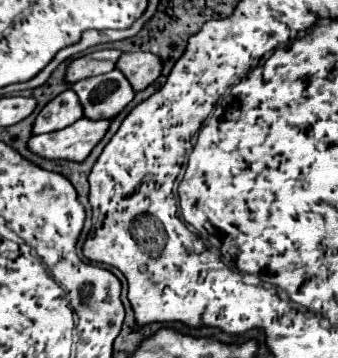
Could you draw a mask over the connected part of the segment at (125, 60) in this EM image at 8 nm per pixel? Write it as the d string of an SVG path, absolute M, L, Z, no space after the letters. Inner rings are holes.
M124 53L116 61L116 69L122 71L122 75L134 87L134 91L142 91L158 79L162 63L152 53Z

